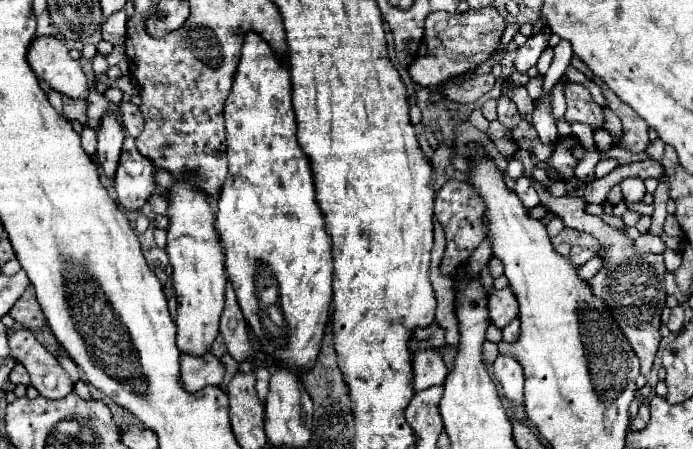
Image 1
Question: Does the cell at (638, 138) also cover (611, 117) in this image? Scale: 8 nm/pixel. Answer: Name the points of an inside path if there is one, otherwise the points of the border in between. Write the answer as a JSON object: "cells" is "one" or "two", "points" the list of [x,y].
{"cells":"two","points":[[608,108],[612,109],[622,120],[623,133],[621,139],[615,140]]}

